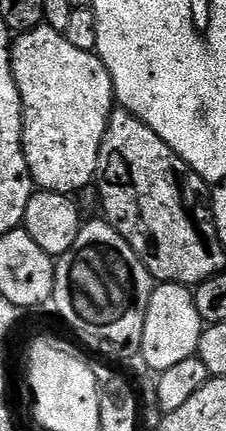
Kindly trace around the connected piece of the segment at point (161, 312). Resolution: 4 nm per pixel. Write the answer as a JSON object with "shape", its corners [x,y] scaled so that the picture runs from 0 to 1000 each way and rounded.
{"shape":[[[743,657],[699,659],[677,673],[668,703],[650,712],[650,749],[633,759],[615,826],[642,835],[650,854],[677,856],[681,868],[739,861],[739,852],[858,826],[885,812],[898,747],[854,684],[850,668]]]}

